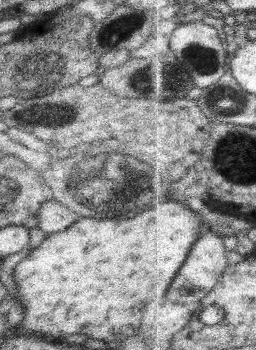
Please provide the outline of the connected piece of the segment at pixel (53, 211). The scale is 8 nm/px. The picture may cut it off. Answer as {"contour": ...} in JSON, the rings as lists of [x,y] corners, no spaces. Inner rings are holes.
{"contour":[[[53,198],[41,205],[38,227],[47,235],[59,233],[69,228],[78,218],[78,214],[73,212],[68,204],[64,205]]]}

